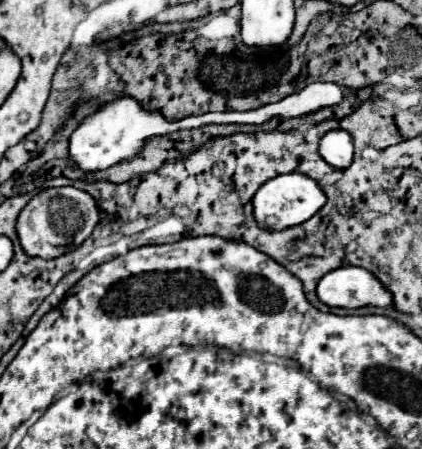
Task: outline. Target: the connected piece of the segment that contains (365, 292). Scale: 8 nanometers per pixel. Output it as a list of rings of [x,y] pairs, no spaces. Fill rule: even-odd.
[[[345,266],[325,274],[317,284],[317,296],[327,306],[339,308],[393,308],[391,292],[371,272],[359,266]]]

